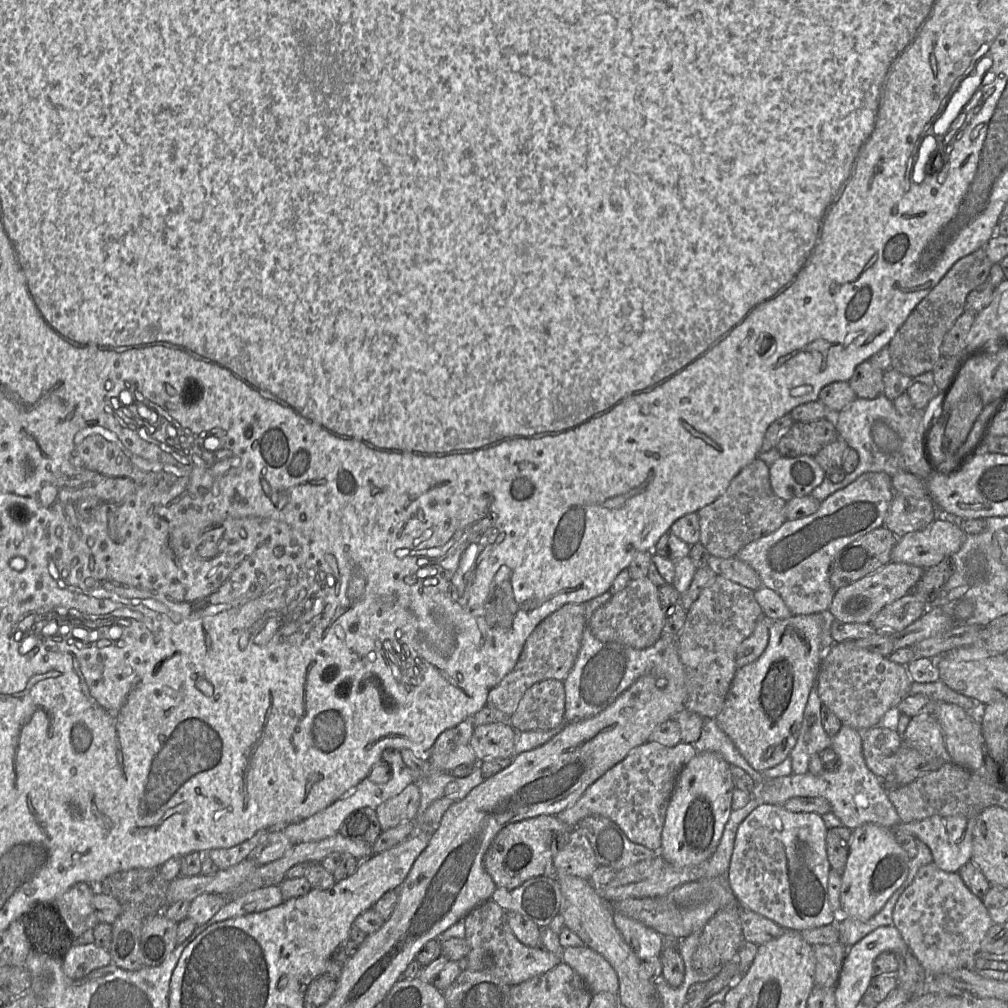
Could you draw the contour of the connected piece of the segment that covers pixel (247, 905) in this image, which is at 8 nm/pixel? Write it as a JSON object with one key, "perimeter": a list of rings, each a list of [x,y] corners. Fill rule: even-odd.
{"perimeter":[[[268,886],[253,890],[237,899],[227,901],[222,908],[204,925],[258,913],[276,907],[283,902],[280,886]]]}

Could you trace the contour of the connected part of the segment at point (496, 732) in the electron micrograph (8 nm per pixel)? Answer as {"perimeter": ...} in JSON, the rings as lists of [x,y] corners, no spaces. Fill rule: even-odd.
{"perimeter":[[[492,723],[474,727],[469,746],[479,762],[488,758],[513,759],[514,729],[510,723]]]}

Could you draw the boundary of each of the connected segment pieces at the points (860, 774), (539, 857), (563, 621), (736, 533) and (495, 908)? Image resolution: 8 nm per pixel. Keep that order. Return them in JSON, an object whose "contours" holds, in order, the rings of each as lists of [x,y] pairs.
{"contours":[[[[713,718],[704,720],[701,736],[693,745],[698,752],[708,751],[721,755],[730,765],[740,767],[756,782],[755,790],[752,793],[734,788],[732,795],[733,811],[725,825],[717,850],[708,859],[709,867],[702,876],[704,878],[728,875],[738,827],[762,803],[782,805],[792,797],[824,798],[830,803],[831,812],[840,819],[843,827],[852,830],[866,823],[873,823],[888,829],[902,823],[894,805],[888,798],[888,791],[884,788],[881,778],[871,772],[865,763],[862,754],[861,731],[850,726],[843,725],[840,731],[832,737],[830,748],[838,756],[838,766],[834,770],[823,770],[818,775],[805,773],[764,778],[761,772],[750,766],[730,737],[718,727],[716,720]]],[[[540,815],[504,827],[488,848],[483,865],[496,887],[512,890],[525,881],[552,873],[553,859],[569,841],[573,828],[556,815]]],[[[565,604],[543,619],[527,638],[513,670],[490,690],[486,705],[510,717],[516,711],[524,693],[532,685],[547,679],[563,682],[573,668],[579,653],[586,624],[584,604]]],[[[757,457],[731,480],[720,497],[697,512],[700,544],[714,559],[736,557],[744,546],[771,534],[786,521],[785,505],[771,488],[769,467]]],[[[492,899],[473,909],[464,921],[465,939],[470,948],[466,969],[492,975],[513,987],[554,969],[562,962],[562,958],[542,947],[528,947],[518,941],[508,924],[507,911]]]]}

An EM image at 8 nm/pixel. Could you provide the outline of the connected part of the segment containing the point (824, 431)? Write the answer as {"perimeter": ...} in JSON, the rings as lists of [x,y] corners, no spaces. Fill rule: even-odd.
{"perimeter":[[[832,418],[810,422],[795,421],[776,445],[783,457],[814,457],[824,446],[838,439]]]}

